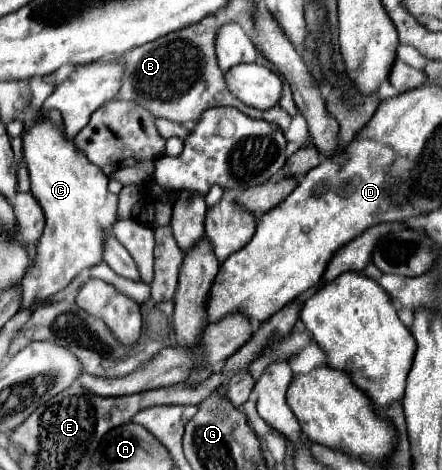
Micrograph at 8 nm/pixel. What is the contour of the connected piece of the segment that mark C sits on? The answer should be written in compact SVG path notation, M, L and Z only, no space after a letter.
M37 108L21 138L31 192L47 218L34 262L21 282L21 310L25 310L64 290L79 272L101 262L103 236L117 222L117 196L107 190L107 176L65 136L57 110Z

